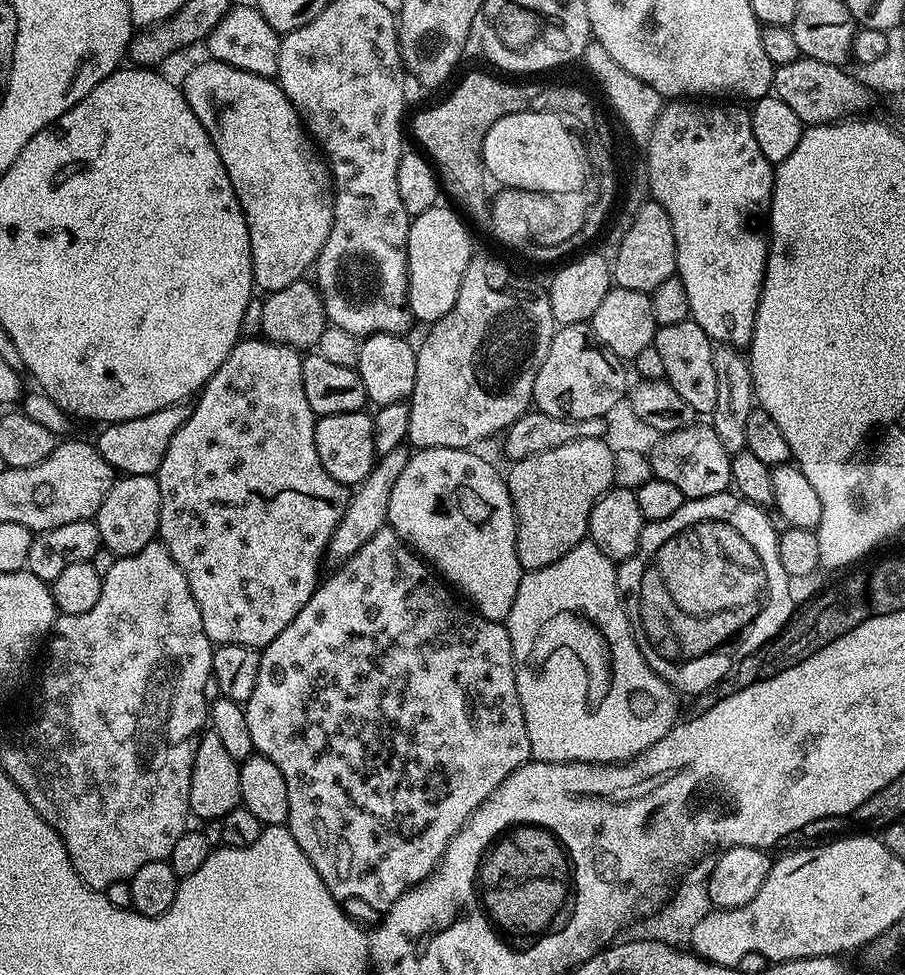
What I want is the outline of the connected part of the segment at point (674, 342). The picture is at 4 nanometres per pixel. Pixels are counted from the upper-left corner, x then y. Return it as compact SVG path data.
M692 319L674 322L665 328L657 327L655 346L662 358L662 367L666 370L664 380L678 392L679 397L693 408L696 414L711 414L714 410L714 402L718 398L718 378L714 378L714 342Z

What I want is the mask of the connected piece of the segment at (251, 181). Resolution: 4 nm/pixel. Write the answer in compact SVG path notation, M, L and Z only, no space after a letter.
M211 58L205 59L205 61L205 64L200 64L197 68L190 69L188 77L182 80L184 97L186 102L190 102L190 110L194 110L194 114L198 114L198 122L202 122L206 134L210 134L210 142L214 142L214 150L218 150L218 158L222 158L222 166L226 166L226 174L234 186L234 194L238 198L240 209L250 234L252 278L255 287L259 291L261 288L261 293L264 294L277 292L286 286L290 286L290 282L298 282L305 279L307 272L304 271L307 268L309 271L315 265L322 246L326 244L326 238L330 234L330 226L334 218L334 185L332 174L328 167L327 159L322 155L319 147L315 143L310 142L309 133L306 131L299 114L296 113L294 106L288 101L286 94L280 89L280 85L275 79L259 76L258 74L250 74L246 70L238 70L226 62L218 62Z

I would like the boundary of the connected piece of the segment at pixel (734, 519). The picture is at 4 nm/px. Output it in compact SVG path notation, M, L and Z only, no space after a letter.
M729 490L710 494L706 498L698 498L697 500L685 499L684 504L678 506L678 511L675 514L670 514L670 518L647 521L642 534L638 538L638 550L634 550L634 554L630 554L630 558L619 561L616 569L618 590L624 601L628 621L634 626L638 626L641 622L640 591L642 590L642 576L646 574L648 563L652 561L652 555L658 550L658 546L662 546L662 542L674 538L674 534L678 534L678 530L686 530L686 526L694 526L698 522L706 522L707 520L717 520L734 526L734 530L738 530L738 534L742 534L742 538L747 538L747 536L772 536L772 531L777 529L777 525L774 523L773 517L771 515L768 517L764 512L767 511L761 505L752 504L735 491Z

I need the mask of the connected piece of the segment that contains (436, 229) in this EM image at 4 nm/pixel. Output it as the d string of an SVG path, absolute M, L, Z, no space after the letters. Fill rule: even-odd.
M437 206L418 214L408 226L408 308L424 326L440 320L454 306L466 266L470 266L474 249L472 236L456 212Z

